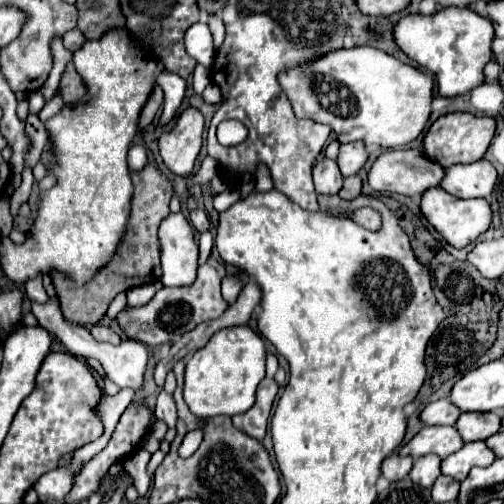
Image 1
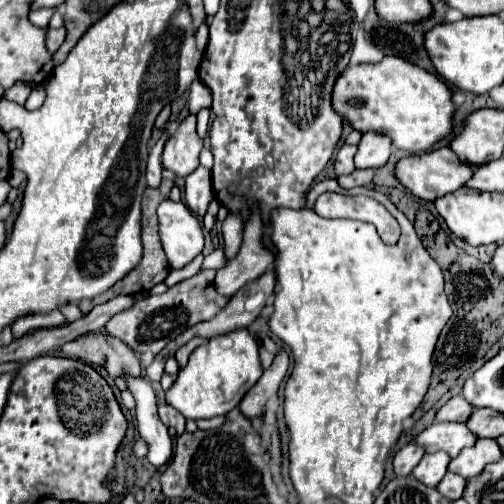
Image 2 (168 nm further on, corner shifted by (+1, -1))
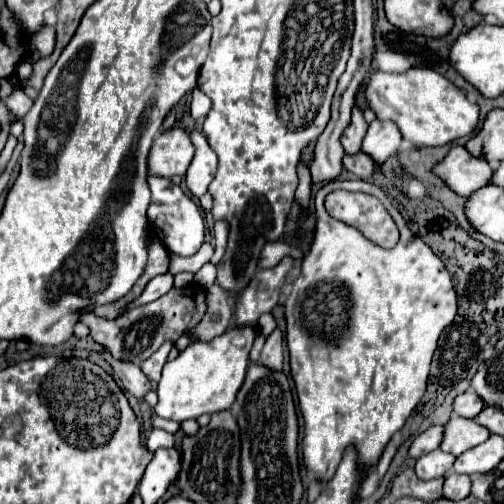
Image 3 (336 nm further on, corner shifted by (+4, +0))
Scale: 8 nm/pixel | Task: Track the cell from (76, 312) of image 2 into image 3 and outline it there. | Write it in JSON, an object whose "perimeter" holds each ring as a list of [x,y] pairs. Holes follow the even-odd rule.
{"perimeter":[[[193,283],[183,289],[173,287],[161,299],[157,299],[153,303],[145,303],[141,307],[135,307],[117,319],[103,319],[103,317],[93,315],[91,311],[83,311],[79,317],[79,323],[85,323],[91,331],[89,333],[91,339],[101,343],[103,347],[107,347],[115,359],[143,363],[165,341],[169,341],[169,339],[177,341],[187,329],[195,327],[203,319],[205,311],[207,311],[207,291],[203,291],[197,283]]]}

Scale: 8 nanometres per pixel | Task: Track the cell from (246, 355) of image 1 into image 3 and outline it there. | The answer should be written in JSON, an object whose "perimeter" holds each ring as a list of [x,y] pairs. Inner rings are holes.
{"perimeter":[[[235,327],[227,329],[223,335],[207,341],[207,343],[191,343],[185,351],[181,351],[173,361],[165,363],[161,381],[157,385],[159,403],[155,407],[157,415],[171,421],[185,421],[197,419],[205,413],[225,411],[233,405],[237,391],[243,385],[247,365],[249,365],[249,351],[255,339],[253,327]]]}

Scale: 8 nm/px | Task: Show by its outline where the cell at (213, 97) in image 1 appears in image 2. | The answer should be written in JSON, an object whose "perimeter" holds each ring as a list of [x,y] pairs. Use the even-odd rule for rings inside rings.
{"perimeter":[[[190,114],[166,140],[162,152],[162,166],[172,170],[176,176],[188,176],[200,164],[200,150],[202,140],[196,134],[196,116]]]}

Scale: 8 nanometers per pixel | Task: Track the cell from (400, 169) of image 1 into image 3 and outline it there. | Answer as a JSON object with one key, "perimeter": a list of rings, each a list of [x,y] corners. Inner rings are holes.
{"perimeter":[[[451,147],[443,161],[433,165],[433,175],[437,175],[453,193],[465,197],[489,183],[491,167],[485,159],[473,157],[465,147]]]}

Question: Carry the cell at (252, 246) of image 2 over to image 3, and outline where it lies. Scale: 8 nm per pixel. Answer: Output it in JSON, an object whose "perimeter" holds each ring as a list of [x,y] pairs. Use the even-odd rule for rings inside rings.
{"perimeter":[[[275,241],[275,243],[267,243],[261,251],[261,257],[257,261],[257,267],[259,269],[269,269],[269,267],[275,267],[283,257],[293,257],[293,247],[287,245],[287,243],[281,243],[281,241]]]}

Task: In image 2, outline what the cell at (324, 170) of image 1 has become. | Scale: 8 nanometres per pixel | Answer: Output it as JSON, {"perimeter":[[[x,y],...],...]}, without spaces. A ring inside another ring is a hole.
{"perimeter":[[[344,144],[344,146],[338,150],[338,154],[336,154],[336,164],[334,164],[338,176],[354,172],[354,168],[356,168],[356,166],[354,166],[354,154],[356,154],[356,148],[358,148],[358,146]]]}

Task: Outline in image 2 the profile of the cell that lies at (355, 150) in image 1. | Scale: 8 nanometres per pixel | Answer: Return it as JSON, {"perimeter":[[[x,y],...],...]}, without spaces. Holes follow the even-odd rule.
{"perimeter":[[[364,132],[358,152],[356,152],[356,168],[380,168],[388,162],[392,154],[392,140],[378,132]]]}

